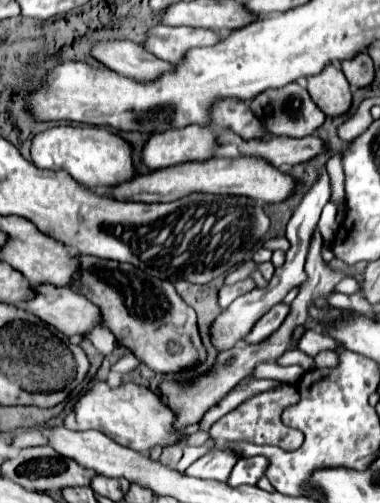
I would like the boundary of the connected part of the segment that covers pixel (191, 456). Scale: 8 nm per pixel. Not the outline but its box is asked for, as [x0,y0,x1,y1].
[176,440,214,472]

